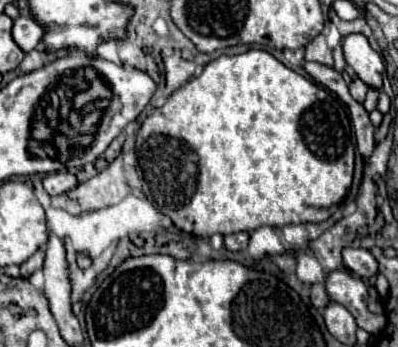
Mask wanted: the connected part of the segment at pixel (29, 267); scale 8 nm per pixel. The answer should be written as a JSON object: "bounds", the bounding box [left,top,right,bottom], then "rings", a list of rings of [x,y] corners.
{"bounds":[21,249,45,279],"rings":[[[39,249],[35,255],[31,255],[31,257],[21,265],[21,277],[27,279],[27,277],[31,277],[35,271],[43,269],[43,261],[45,261],[45,251]]]}

